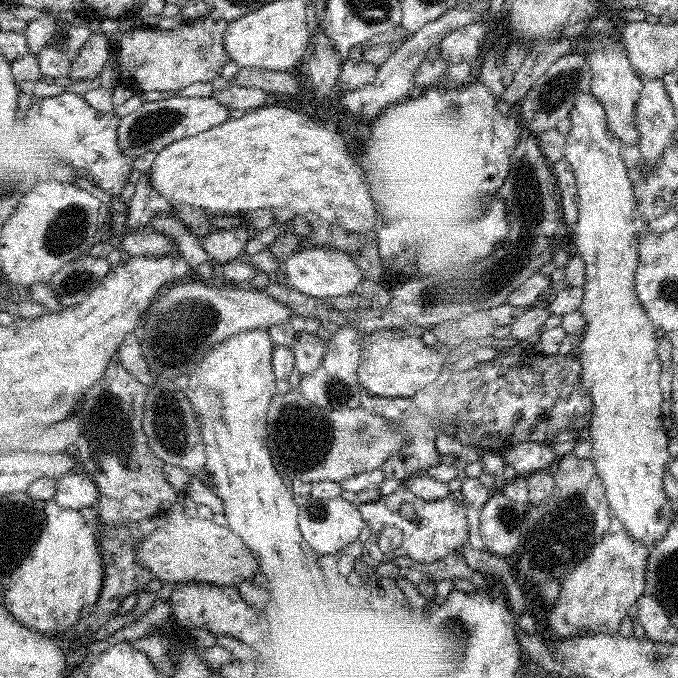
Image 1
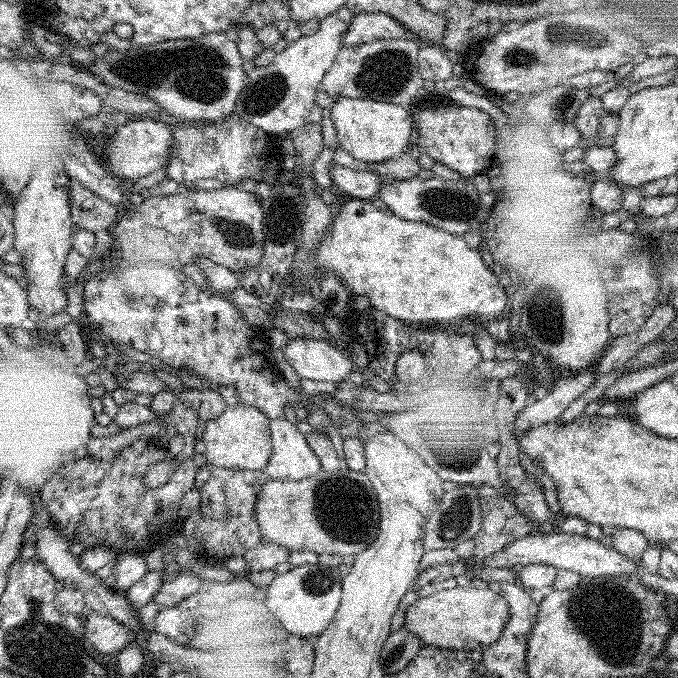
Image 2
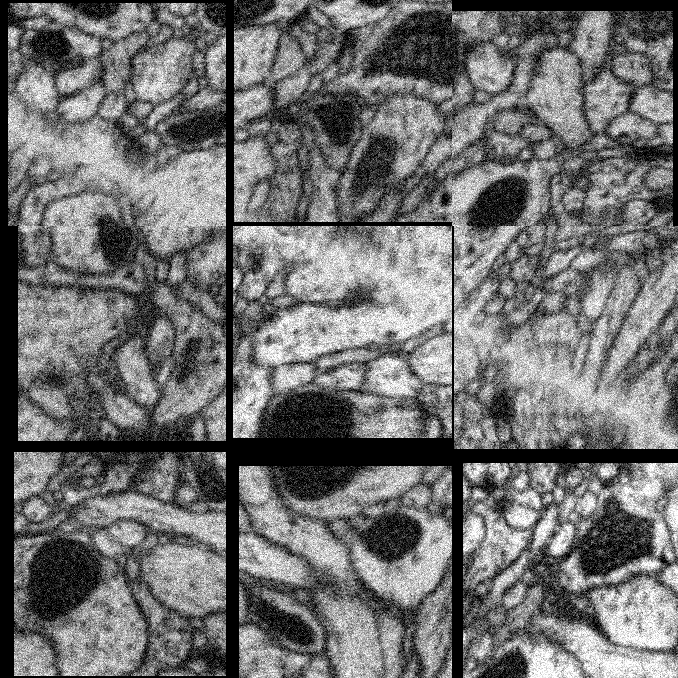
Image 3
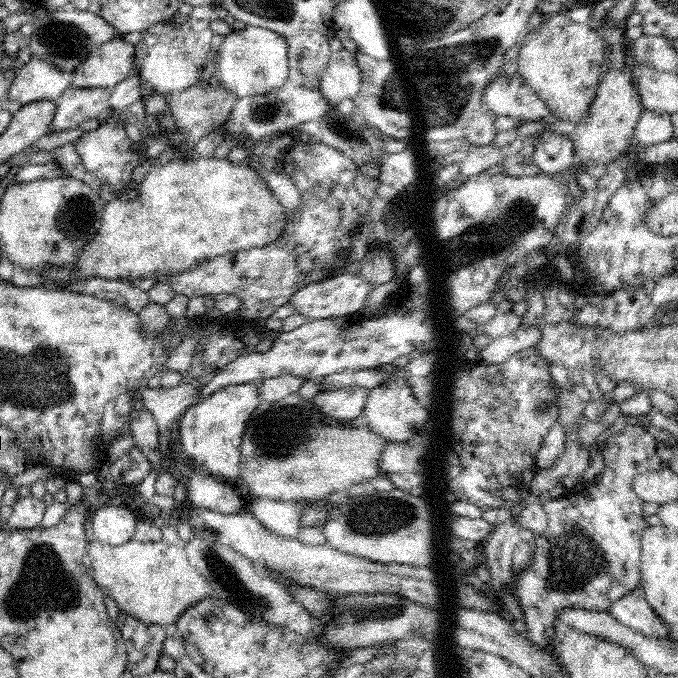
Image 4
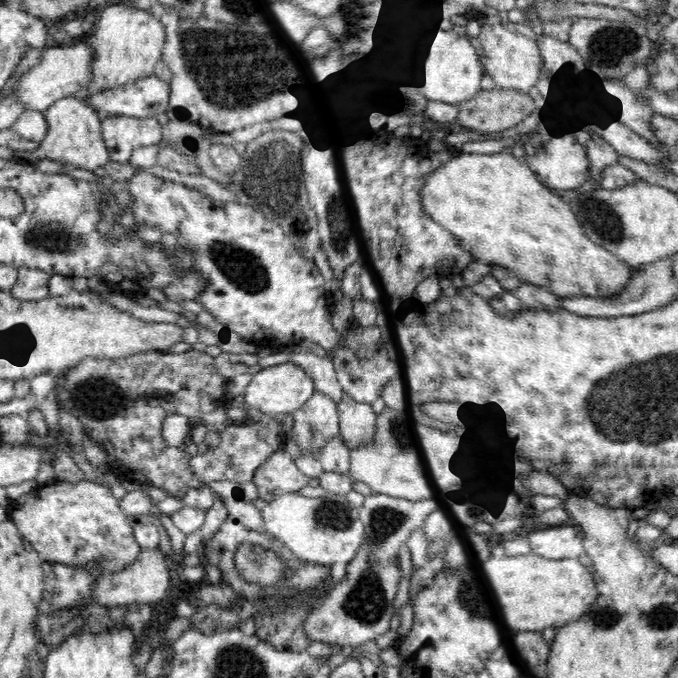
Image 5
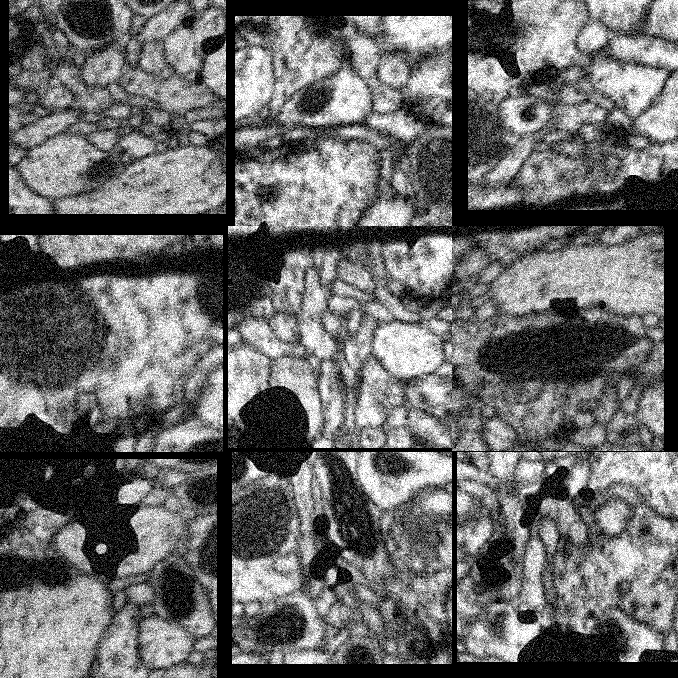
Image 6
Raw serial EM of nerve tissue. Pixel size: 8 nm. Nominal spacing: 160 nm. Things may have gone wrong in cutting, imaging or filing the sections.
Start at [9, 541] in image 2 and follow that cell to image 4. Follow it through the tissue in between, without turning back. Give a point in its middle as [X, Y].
[670, 577]

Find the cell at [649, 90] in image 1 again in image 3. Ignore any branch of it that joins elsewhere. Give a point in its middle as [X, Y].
[631, 128]

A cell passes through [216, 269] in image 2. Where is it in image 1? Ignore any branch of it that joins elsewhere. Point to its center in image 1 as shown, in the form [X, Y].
[395, 238]

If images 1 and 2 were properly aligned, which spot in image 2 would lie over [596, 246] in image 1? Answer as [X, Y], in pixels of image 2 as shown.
[65, 340]

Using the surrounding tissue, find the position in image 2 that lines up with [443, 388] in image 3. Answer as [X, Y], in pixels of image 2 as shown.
[249, 479]

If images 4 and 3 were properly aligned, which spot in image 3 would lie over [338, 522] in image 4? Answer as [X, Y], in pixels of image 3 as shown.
[363, 547]

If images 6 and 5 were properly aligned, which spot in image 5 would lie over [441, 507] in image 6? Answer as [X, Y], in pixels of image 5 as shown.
[273, 556]

